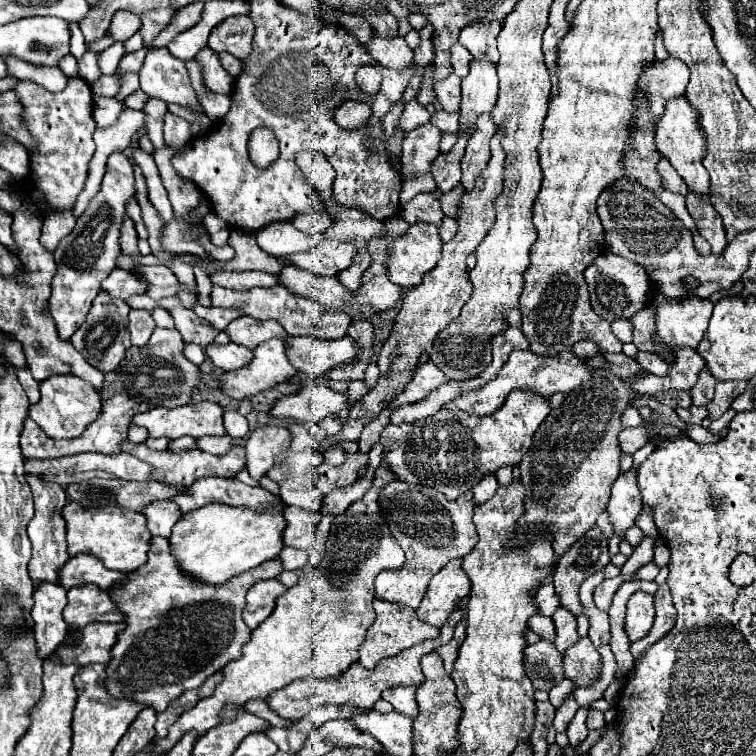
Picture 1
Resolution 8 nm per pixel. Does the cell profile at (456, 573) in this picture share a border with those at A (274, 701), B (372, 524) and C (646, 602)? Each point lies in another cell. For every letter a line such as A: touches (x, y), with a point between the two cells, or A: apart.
A: touches (451, 615)
B: apart
C: apart

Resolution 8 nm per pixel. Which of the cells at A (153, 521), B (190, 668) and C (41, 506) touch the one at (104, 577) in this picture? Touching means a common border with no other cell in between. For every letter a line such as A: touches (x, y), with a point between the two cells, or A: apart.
A: apart
B: touches (117, 581)
C: touches (60, 567)

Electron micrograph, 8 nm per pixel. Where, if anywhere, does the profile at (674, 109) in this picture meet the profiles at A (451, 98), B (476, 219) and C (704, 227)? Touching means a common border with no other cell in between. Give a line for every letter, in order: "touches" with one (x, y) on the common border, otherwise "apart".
A: apart
B: apart
C: touches (696, 192)

